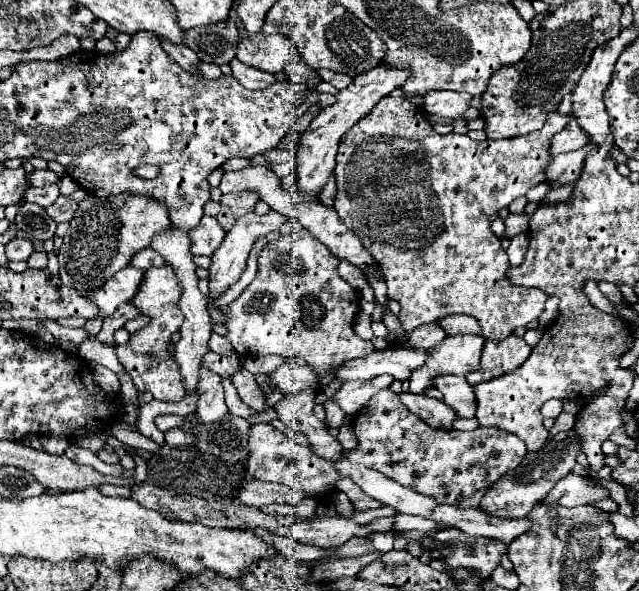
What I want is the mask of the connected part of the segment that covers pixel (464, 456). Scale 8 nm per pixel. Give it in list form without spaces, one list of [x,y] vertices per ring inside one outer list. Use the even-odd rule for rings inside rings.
[[[388,389],[378,391],[368,405],[356,413],[352,427],[358,445],[350,451],[344,449],[348,461],[380,471],[402,487],[430,495],[442,505],[462,509],[478,507],[484,491],[488,491],[496,479],[516,469],[528,453],[522,439],[498,427],[478,427],[476,431],[434,429],[410,413],[398,395],[388,395]]]

